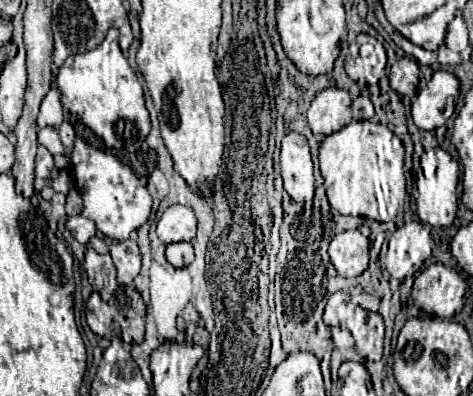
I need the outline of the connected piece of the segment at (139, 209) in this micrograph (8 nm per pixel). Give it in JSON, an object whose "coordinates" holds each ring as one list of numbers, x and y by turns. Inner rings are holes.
{"coordinates":[[55,128,40,129,37,138,39,144,43,144,53,156,65,154,69,158,75,176,75,188,81,190,83,196,83,216,93,220,97,224,97,230,101,230,107,238,123,242,149,220,153,206,151,194,147,186,133,174,133,170,127,164,123,164,119,158,99,148,93,148,89,142,85,142,79,136,75,136,73,140,71,152,65,152,61,136]]}

